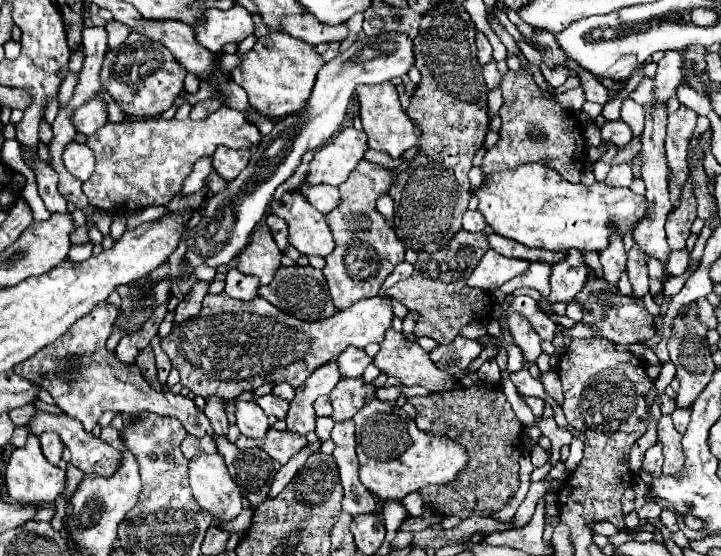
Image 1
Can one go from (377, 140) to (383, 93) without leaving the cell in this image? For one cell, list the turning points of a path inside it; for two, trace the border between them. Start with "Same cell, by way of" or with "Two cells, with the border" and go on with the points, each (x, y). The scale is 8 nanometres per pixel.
Same cell, by way of (382, 117)

